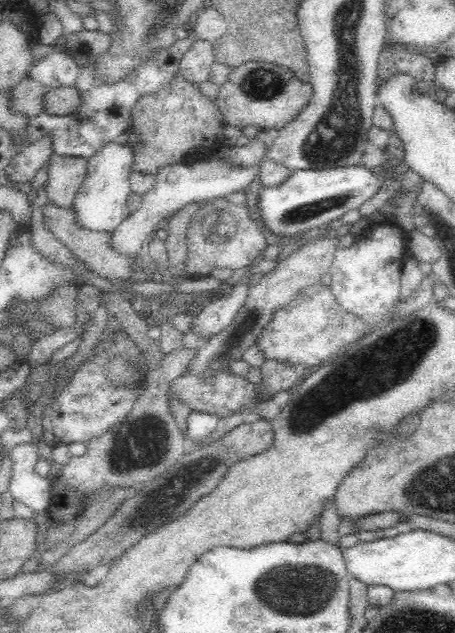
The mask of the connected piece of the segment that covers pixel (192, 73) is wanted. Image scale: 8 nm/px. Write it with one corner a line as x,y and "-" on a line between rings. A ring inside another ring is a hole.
199,38
183,53
179,70
188,81
200,83
209,79
214,63
214,43
209,39

